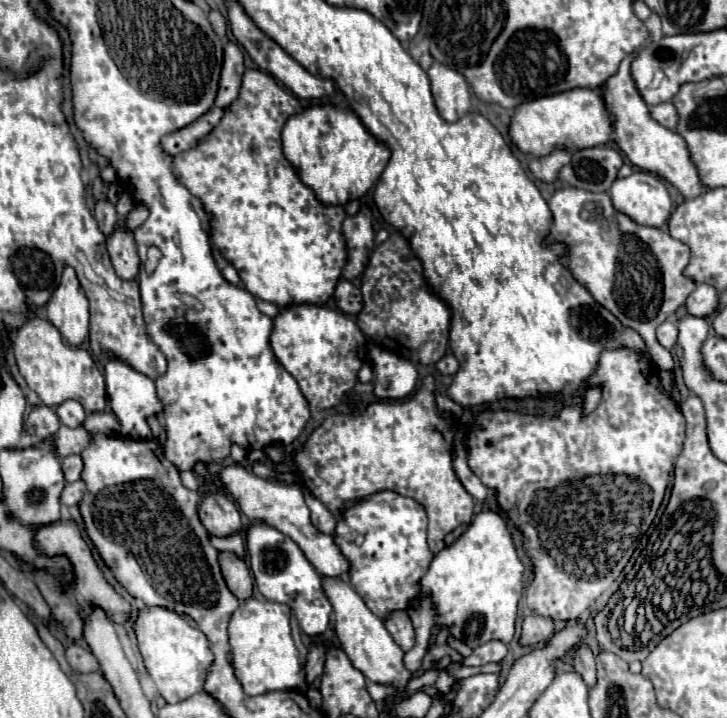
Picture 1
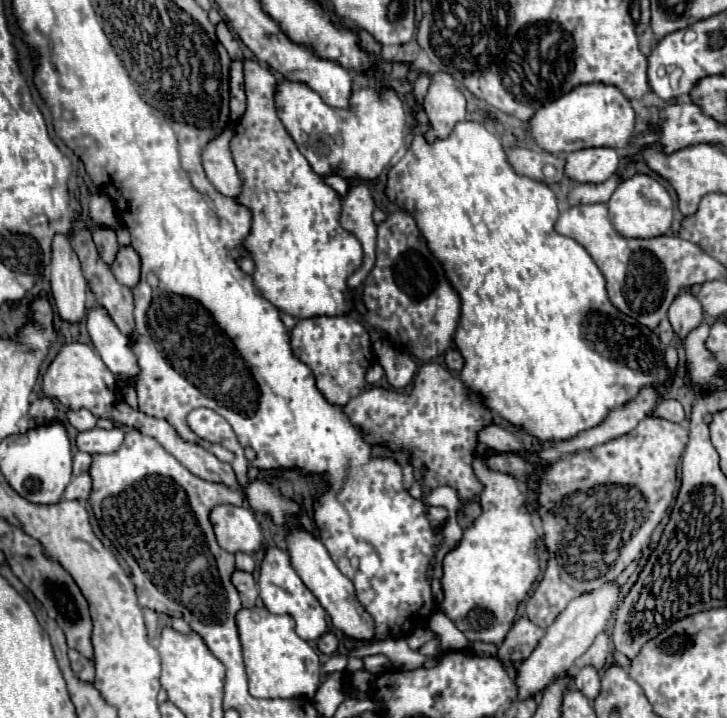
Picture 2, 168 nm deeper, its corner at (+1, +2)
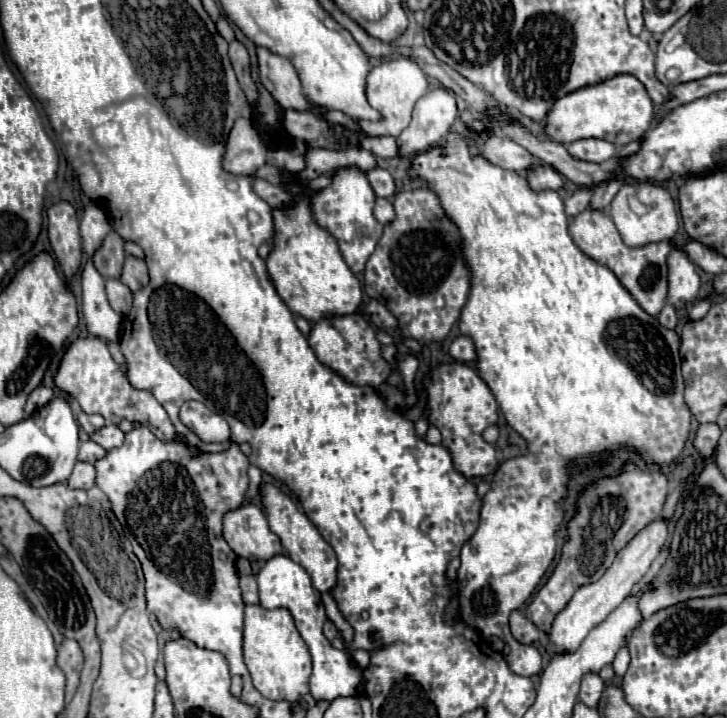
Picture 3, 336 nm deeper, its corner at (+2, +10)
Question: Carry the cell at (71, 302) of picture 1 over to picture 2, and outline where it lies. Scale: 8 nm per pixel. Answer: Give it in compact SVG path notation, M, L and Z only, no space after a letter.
M56 234L52 240L50 286L58 314L68 322L78 322L86 314L86 280L70 238Z

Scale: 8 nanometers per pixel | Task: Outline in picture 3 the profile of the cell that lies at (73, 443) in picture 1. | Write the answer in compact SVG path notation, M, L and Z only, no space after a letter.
M109 424L109 426L103 426L99 428L95 434L89 434L89 438L93 442L97 442L99 446L103 446L105 450L111 450L111 448L117 448L123 444L123 432L115 426L115 424Z

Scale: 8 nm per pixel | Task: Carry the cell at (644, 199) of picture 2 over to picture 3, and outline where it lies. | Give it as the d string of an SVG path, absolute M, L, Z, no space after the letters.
M655 182L625 184L613 202L609 204L609 216L613 218L623 242L627 246L645 246L649 242L673 240L677 234L677 212L671 194Z

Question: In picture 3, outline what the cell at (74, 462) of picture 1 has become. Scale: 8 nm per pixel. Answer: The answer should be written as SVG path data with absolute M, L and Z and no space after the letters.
M87 440L87 442L83 442L83 444L79 446L79 460L83 460L83 462L93 464L95 460L99 460L99 458L103 458L103 456L105 456L105 448L101 448L99 444L95 444L95 442L91 442L91 440Z

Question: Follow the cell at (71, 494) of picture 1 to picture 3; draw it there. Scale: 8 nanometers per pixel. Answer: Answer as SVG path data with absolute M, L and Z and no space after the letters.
M77 462L75 468L73 468L73 474L67 480L67 486L79 488L79 490L89 490L91 486L95 486L95 468L93 468L93 464Z

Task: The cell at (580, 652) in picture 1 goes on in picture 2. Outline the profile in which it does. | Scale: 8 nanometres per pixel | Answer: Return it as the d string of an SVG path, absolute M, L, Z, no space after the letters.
M584 666L576 672L576 688L592 702L600 694L600 674L592 666Z

